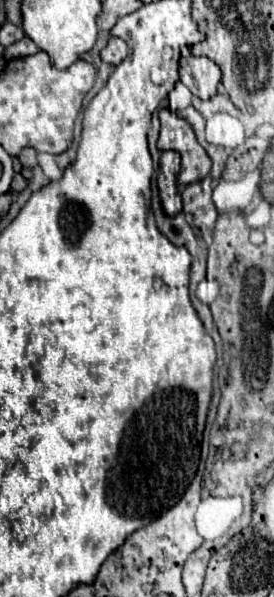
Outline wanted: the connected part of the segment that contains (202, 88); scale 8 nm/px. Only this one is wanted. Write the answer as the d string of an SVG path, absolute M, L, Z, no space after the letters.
M186 55L180 59L180 81L200 99L210 99L216 95L222 71L208 57Z

